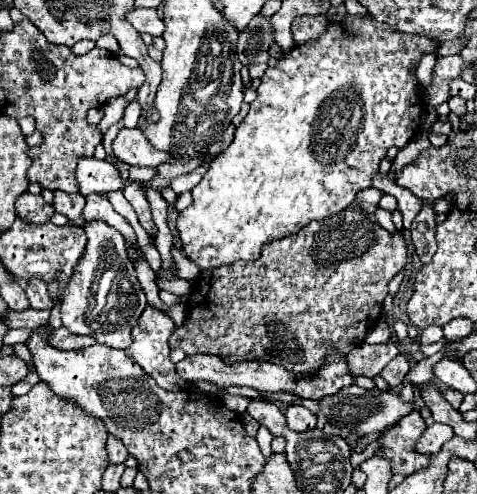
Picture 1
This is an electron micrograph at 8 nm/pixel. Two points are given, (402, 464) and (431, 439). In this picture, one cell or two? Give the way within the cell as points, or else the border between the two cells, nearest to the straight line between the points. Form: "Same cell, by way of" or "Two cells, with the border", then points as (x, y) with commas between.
Two cells, with the border (428, 427), (417, 443), (415, 443), (415, 451), (422, 454), (430, 454)

